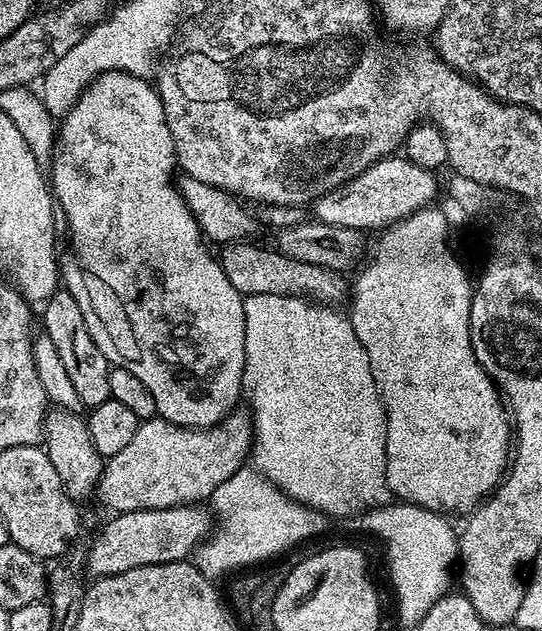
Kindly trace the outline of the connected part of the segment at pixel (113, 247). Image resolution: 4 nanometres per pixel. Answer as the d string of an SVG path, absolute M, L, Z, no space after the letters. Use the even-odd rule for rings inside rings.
M106 70L86 86L81 97L71 105L71 111L64 114L58 123L57 141L49 163L49 184L58 205L67 214L67 233L69 241L71 240L71 255L65 258L61 278L65 283L65 289L71 293L73 300L77 300L77 305L81 308L81 316L85 316L89 336L93 336L97 348L101 348L108 362L112 366L120 366L133 372L133 376L137 376L137 380L141 380L141 384L145 384L145 388L153 392L156 415L178 426L192 426L194 430L206 430L208 426L215 426L223 421L238 407L235 405L238 404L239 398L241 402L241 395L245 390L243 373L247 353L245 352L244 295L229 282L220 259L207 251L209 246L199 229L199 224L173 181L177 174L173 132L169 132L169 124L165 120L165 108L159 91L149 83L147 78L138 78L136 74L130 74L124 70Z

